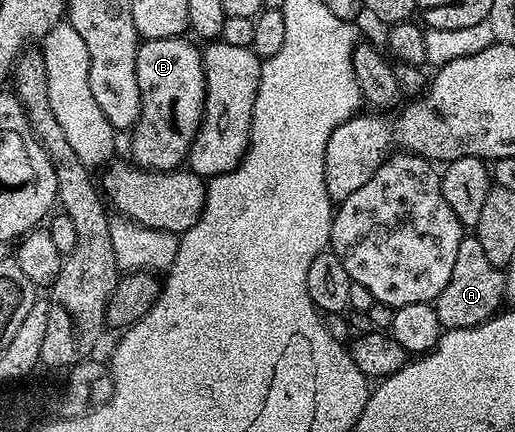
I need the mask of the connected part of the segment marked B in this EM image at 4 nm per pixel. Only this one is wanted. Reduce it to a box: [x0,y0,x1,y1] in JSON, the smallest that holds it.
[129,36,205,172]

